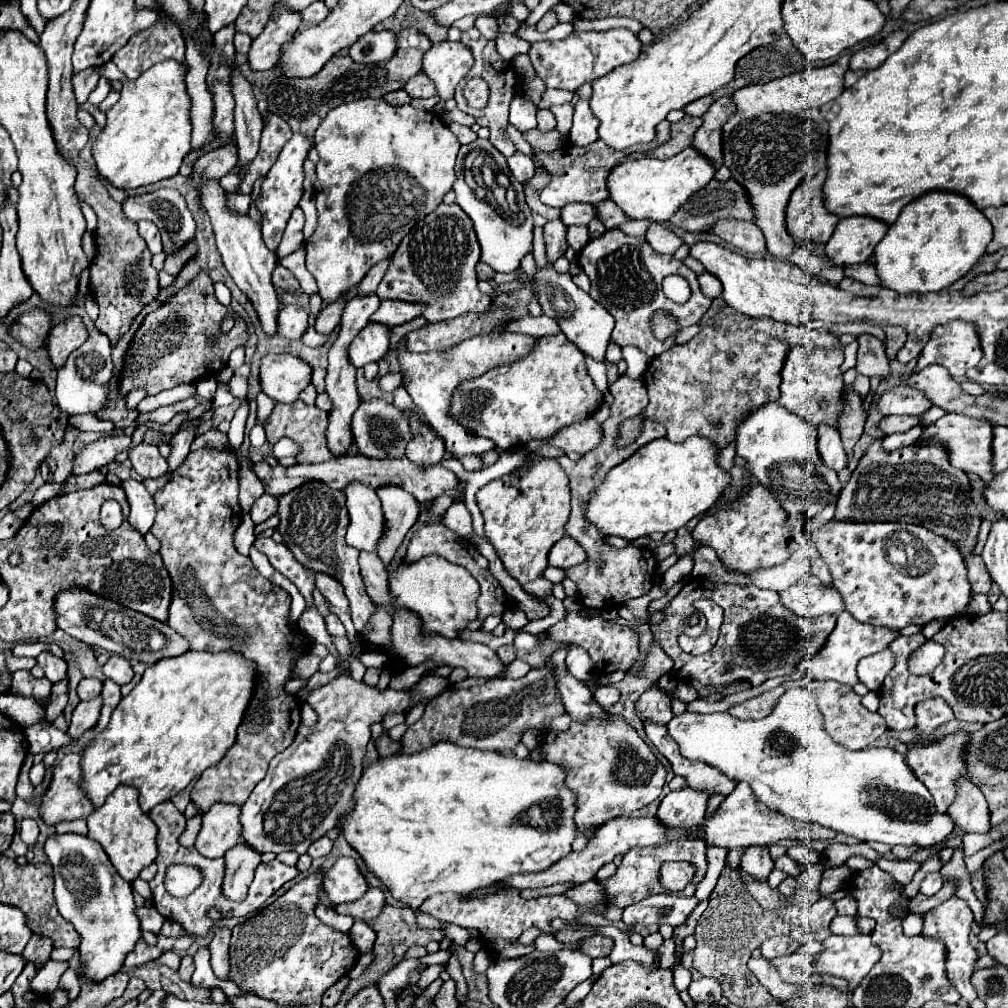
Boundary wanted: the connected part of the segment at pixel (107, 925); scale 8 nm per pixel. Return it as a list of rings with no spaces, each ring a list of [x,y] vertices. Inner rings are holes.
[[[52,834],[44,842],[44,852],[54,868],[54,896],[60,914],[74,924],[82,936],[80,958],[86,966],[84,976],[100,982],[116,974],[140,938],[140,924],[134,914],[134,896],[130,884],[116,872],[104,848],[82,834]]]

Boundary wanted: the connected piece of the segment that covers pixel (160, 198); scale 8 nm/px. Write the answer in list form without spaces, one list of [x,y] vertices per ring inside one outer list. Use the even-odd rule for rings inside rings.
[[[160,188],[156,192],[146,192],[146,194],[138,194],[138,196],[128,196],[122,202],[122,210],[126,214],[126,218],[130,218],[132,222],[138,220],[150,220],[156,222],[156,226],[160,228],[162,236],[164,236],[164,252],[172,252],[182,248],[182,244],[186,244],[190,238],[194,238],[194,218],[186,206],[186,200],[182,198],[182,194],[178,190],[168,190],[168,188]]]

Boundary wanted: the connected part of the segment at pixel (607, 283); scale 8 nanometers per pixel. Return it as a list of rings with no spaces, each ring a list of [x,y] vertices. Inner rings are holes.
[[[608,230],[604,236],[592,238],[578,252],[578,262],[592,282],[590,296],[596,302],[600,302],[616,318],[616,326],[612,330],[612,342],[616,342],[620,346],[634,344],[640,350],[644,350],[650,358],[662,354],[664,350],[668,350],[670,346],[676,344],[674,336],[666,338],[664,342],[660,342],[652,336],[650,316],[654,314],[654,310],[658,310],[658,308],[670,310],[678,318],[678,328],[686,328],[686,326],[698,324],[702,314],[706,312],[706,308],[710,308],[710,302],[712,302],[710,298],[706,298],[700,292],[698,276],[690,268],[686,268],[682,262],[674,260],[670,254],[654,252],[646,240],[632,238],[620,230]],[[668,274],[680,274],[690,282],[692,296],[688,302],[676,304],[664,296],[662,278]]]

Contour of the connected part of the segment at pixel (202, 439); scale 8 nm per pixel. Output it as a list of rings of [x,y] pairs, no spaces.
[[[212,428],[212,430],[196,436],[194,442],[192,442],[192,450],[204,448],[204,446],[214,446],[214,448],[222,450],[222,448],[228,446],[228,438],[226,438],[226,434],[222,434],[222,432],[218,432],[216,428]]]

